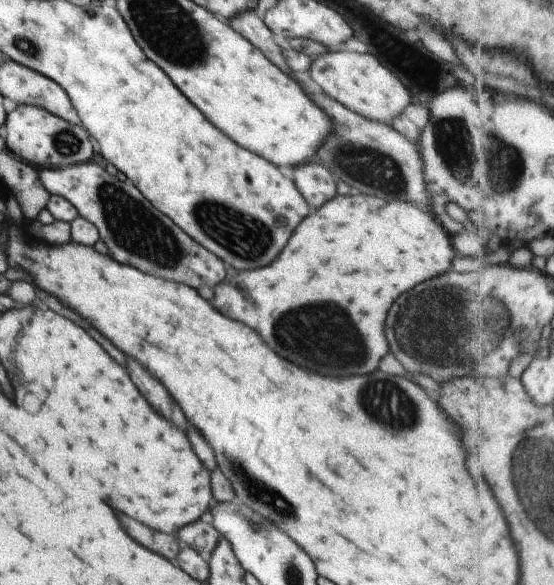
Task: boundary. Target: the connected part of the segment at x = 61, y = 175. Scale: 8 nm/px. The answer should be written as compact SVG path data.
M88 161L61 169L39 169L38 177L50 196L64 197L77 209L80 217L98 228L110 257L118 263L132 265L166 281L178 281L184 285L190 281L190 287L194 289L200 285L214 287L226 277L226 267L214 253L200 247L166 215L156 211L130 181L120 181L100 165Z

